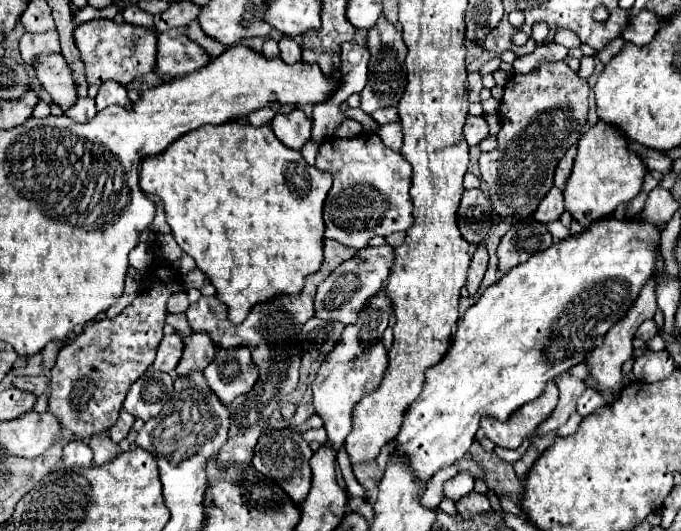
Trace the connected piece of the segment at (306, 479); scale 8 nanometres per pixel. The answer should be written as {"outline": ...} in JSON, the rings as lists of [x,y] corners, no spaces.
{"outline":[[[268,430],[260,436],[254,448],[252,466],[268,480],[276,482],[290,496],[294,504],[302,504],[310,492],[310,482],[312,482],[310,458],[312,458],[312,450],[300,434],[294,434],[290,430]]]}

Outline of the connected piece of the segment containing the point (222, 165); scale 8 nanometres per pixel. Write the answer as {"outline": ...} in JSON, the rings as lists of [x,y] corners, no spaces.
{"outline":[[[230,122],[224,126],[204,126],[204,128],[198,128],[194,132],[180,136],[176,142],[172,142],[172,146],[168,146],[168,150],[164,154],[144,158],[142,172],[140,172],[140,188],[146,194],[154,194],[162,200],[162,206],[166,212],[166,222],[172,228],[174,240],[184,250],[184,254],[192,256],[196,266],[206,274],[210,284],[216,288],[218,300],[228,308],[228,318],[234,324],[242,324],[244,318],[248,316],[248,312],[260,302],[272,300],[272,298],[282,296],[282,294],[300,294],[304,288],[304,278],[308,274],[320,270],[322,248],[324,248],[324,230],[326,230],[324,220],[322,220],[322,206],[324,206],[324,198],[326,198],[330,186],[332,186],[332,178],[328,178],[328,174],[316,170],[316,166],[308,166],[300,152],[284,146],[272,134],[270,126],[254,128],[254,126],[242,126],[238,122]]]}

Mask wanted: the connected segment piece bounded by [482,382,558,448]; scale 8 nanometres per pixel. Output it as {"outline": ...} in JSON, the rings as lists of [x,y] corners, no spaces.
{"outline":[[[548,382],[544,394],[536,398],[536,402],[528,402],[528,406],[522,406],[508,422],[496,422],[492,418],[482,420],[482,430],[486,436],[502,448],[518,448],[524,438],[530,438],[536,428],[552,414],[552,410],[558,404],[558,390],[554,382]]]}

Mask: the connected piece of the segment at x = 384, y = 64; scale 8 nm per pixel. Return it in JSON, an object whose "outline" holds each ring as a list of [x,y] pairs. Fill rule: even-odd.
{"outline":[[[384,16],[368,30],[368,50],[370,50],[370,64],[368,64],[368,84],[360,92],[360,108],[366,114],[372,114],[378,108],[398,106],[398,100],[402,98],[406,78],[404,78],[404,58],[406,58],[406,46],[402,40],[402,30],[394,24],[390,24]]]}

